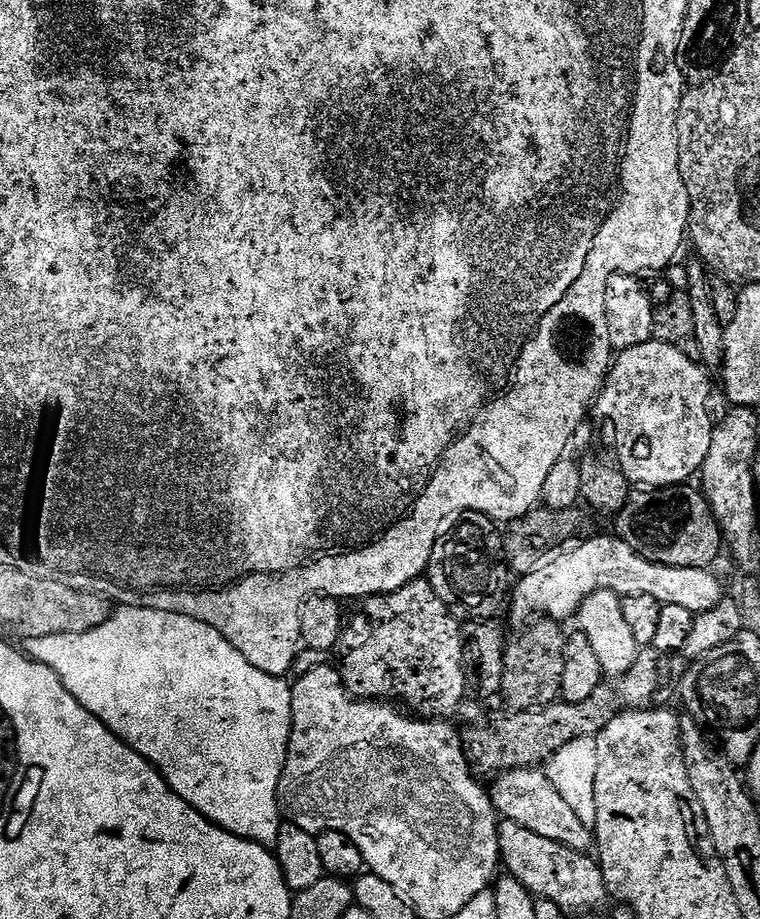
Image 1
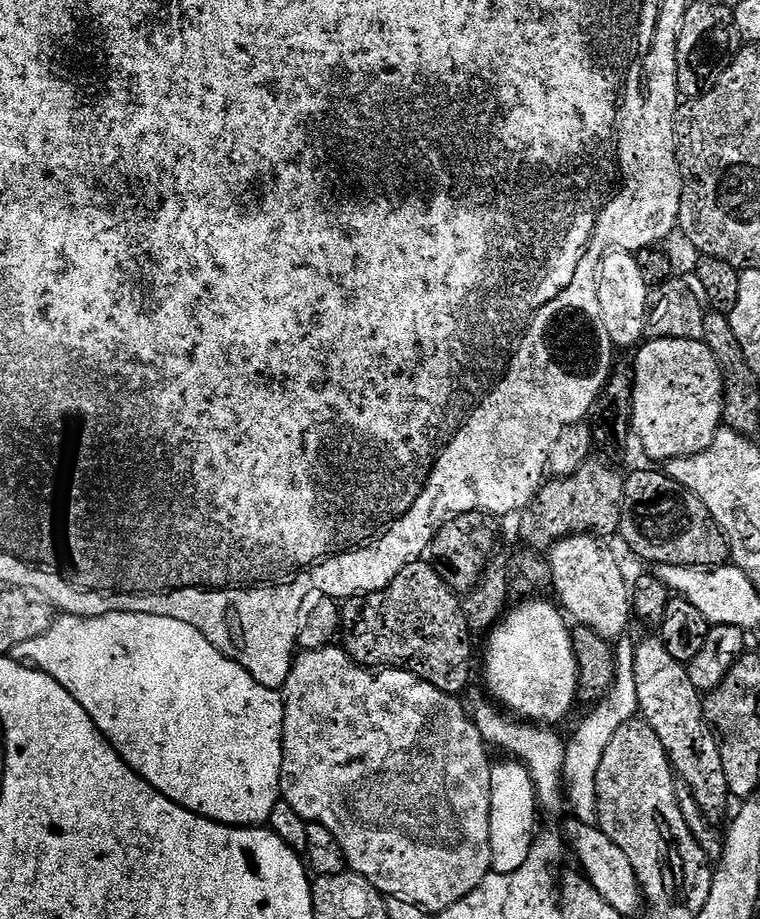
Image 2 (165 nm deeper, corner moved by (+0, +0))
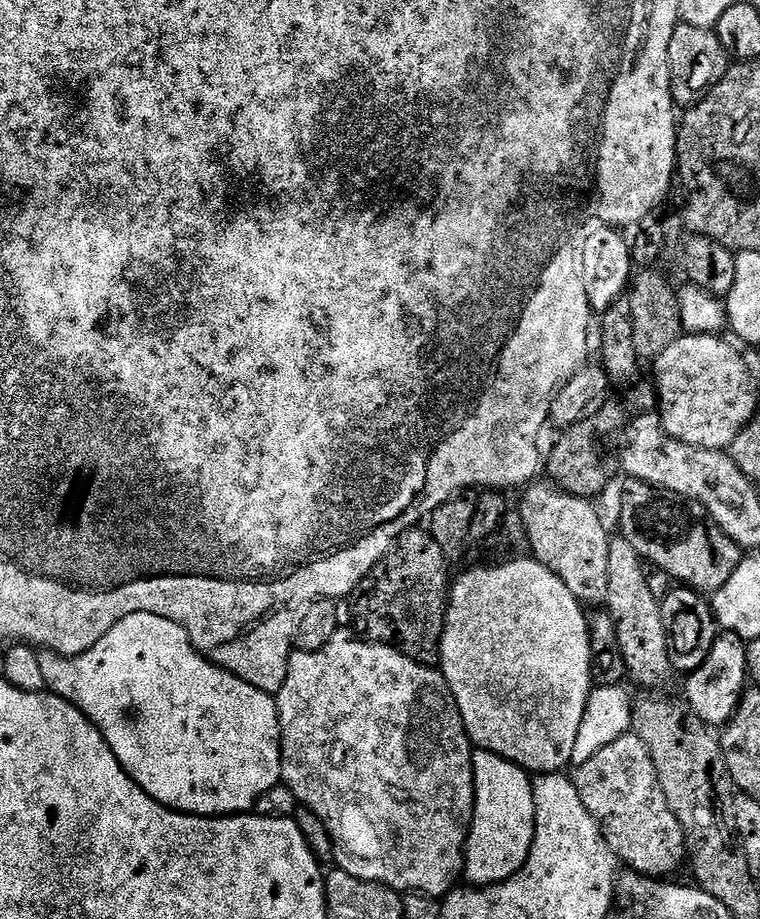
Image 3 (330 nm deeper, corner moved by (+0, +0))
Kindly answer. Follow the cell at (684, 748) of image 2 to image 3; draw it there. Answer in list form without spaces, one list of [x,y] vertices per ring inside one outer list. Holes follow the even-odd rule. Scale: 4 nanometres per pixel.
[[[616,534],[608,541],[610,546],[610,590],[606,610],[614,618],[618,630],[618,646],[622,646],[622,658],[626,658],[628,676],[636,679],[644,690],[660,690],[671,676],[672,653],[668,650],[668,635],[662,622],[660,601],[650,590],[645,561],[624,540]]]

